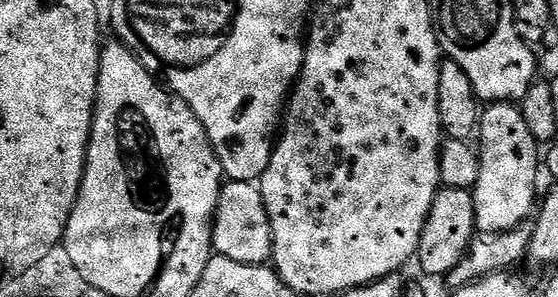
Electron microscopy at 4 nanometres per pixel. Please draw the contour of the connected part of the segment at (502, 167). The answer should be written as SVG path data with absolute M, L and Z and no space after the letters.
M497 101L480 112L477 152L477 183L471 190L476 230L479 233L504 233L524 224L537 205L535 184L539 181L539 173L541 177L541 145L533 139L518 104Z

